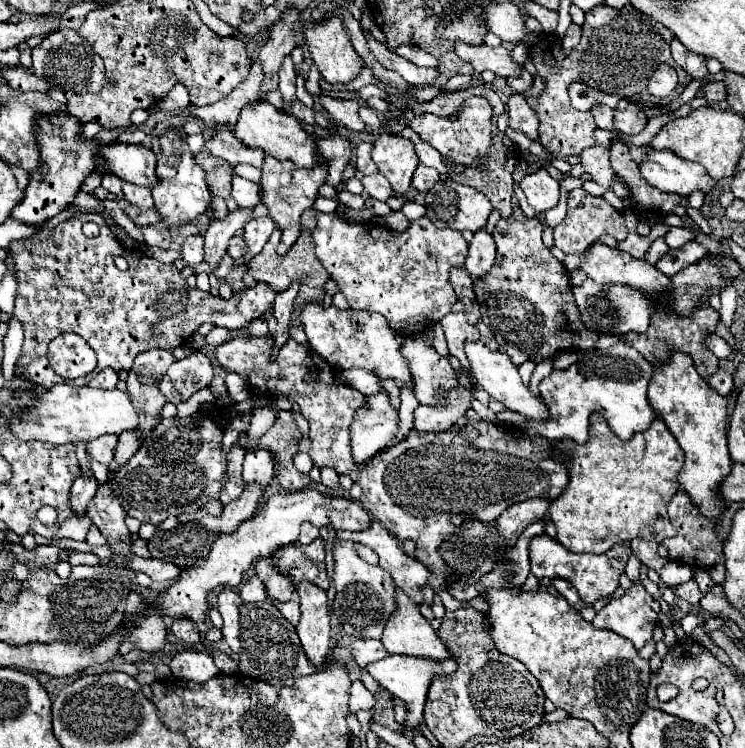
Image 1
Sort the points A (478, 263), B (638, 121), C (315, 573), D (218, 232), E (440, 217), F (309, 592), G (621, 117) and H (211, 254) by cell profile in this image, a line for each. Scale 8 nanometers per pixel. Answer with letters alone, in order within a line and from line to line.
A
B G
C
D H
E
F

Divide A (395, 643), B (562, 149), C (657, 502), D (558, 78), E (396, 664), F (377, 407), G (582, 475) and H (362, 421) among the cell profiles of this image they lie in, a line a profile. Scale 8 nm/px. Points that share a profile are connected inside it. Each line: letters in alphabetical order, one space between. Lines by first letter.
A
B D
C G
E
F H

